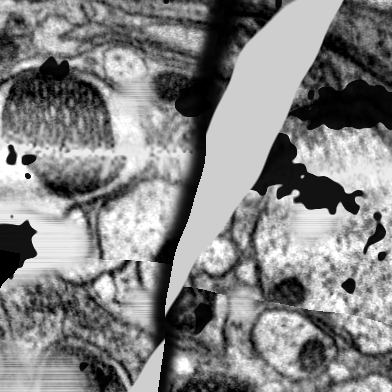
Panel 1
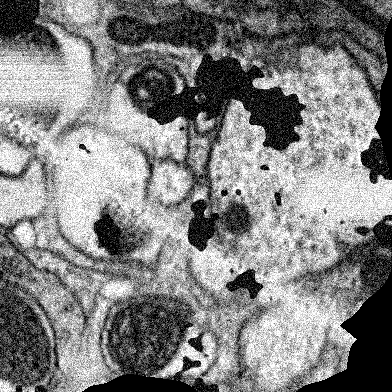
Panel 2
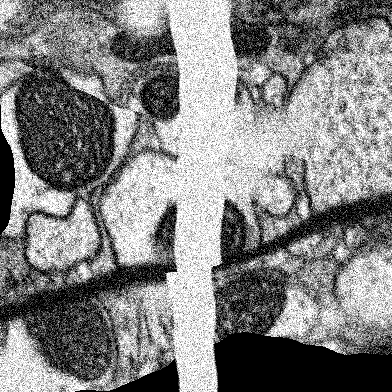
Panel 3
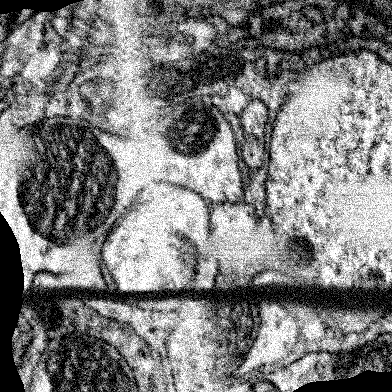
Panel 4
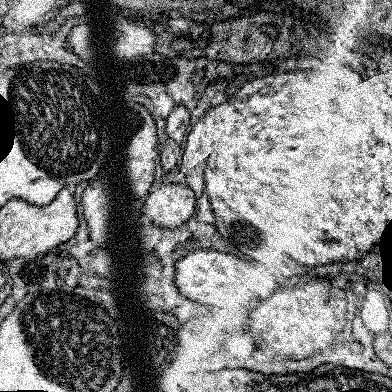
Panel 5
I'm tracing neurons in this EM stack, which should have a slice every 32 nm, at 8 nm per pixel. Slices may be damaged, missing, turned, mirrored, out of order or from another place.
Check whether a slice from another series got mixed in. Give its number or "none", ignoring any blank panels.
none

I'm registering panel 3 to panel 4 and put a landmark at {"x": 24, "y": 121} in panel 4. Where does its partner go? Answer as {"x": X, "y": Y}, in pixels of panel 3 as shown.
{"x": 19, "y": 74}

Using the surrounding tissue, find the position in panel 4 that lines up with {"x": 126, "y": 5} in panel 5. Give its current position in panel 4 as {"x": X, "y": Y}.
{"x": 188, "y": 3}

